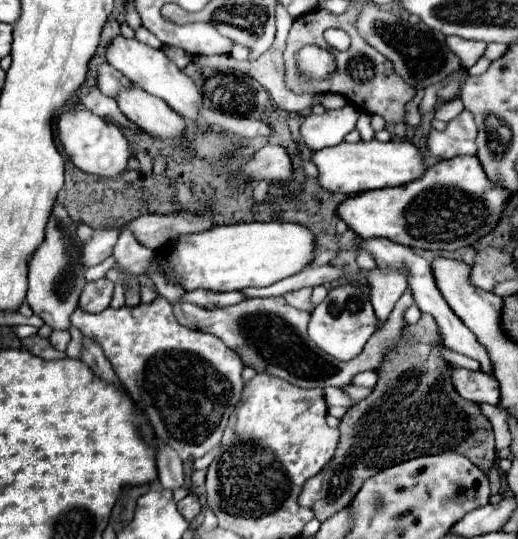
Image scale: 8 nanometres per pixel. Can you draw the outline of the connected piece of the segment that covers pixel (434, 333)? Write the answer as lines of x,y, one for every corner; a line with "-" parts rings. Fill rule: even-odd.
422,314
420,322
408,326
398,346
384,358
384,364
378,368
380,380
374,392
354,404
340,420
340,444
336,454
318,476
304,484
298,500
302,506
312,508
320,522
346,508
360,486
382,468
446,450
468,456
484,472
494,464
496,448
492,424
476,402
468,402
452,390
446,360
440,358
440,340
434,318

